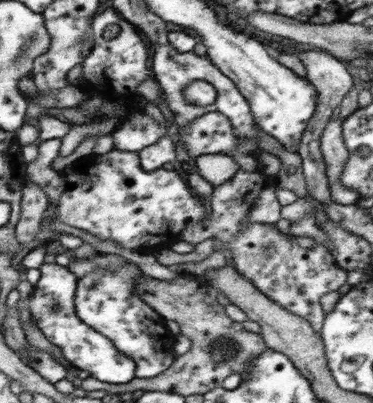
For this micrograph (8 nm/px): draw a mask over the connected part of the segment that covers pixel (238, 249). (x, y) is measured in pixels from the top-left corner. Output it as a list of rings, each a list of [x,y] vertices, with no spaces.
[[[261,164],[254,172],[237,170],[229,183],[214,187],[207,221],[201,220],[199,225],[183,230],[183,237],[179,239],[197,244],[209,237],[215,239],[218,245],[225,245],[231,253],[230,262],[238,272],[261,293],[292,314],[303,317],[315,333],[320,333],[326,313],[319,299],[323,294],[337,291],[341,285],[347,284],[348,268],[339,266],[329,248],[310,237],[283,234],[275,224],[248,224],[248,213],[256,197],[271,186],[273,178],[265,174]]]

